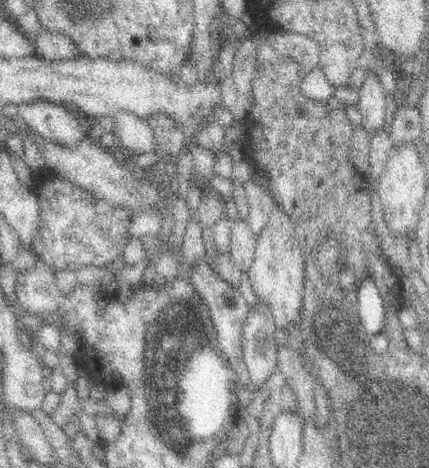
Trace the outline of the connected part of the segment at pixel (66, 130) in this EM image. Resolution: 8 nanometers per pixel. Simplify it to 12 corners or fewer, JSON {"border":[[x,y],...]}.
{"border":[[39,98],[19,116],[36,135],[73,145],[87,134],[63,104]]}

